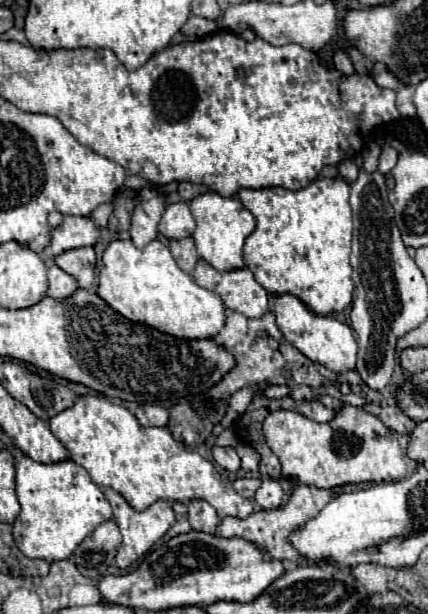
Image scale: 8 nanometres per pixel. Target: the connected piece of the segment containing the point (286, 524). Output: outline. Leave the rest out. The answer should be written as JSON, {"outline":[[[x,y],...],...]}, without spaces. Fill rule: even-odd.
{"outline":[[[298,485],[294,493],[290,495],[288,503],[280,509],[272,509],[272,511],[256,511],[246,519],[236,519],[236,517],[226,517],[220,521],[220,535],[222,537],[240,537],[246,539],[250,543],[256,543],[268,557],[280,559],[280,561],[290,561],[292,565],[302,565],[306,563],[304,557],[300,557],[296,553],[296,549],[292,549],[292,545],[288,545],[286,537],[292,529],[298,529],[300,525],[304,525],[308,519],[312,519],[316,513],[320,513],[320,509],[332,499],[332,491],[324,491],[324,489],[316,489],[316,487],[308,487],[308,485]]]}

